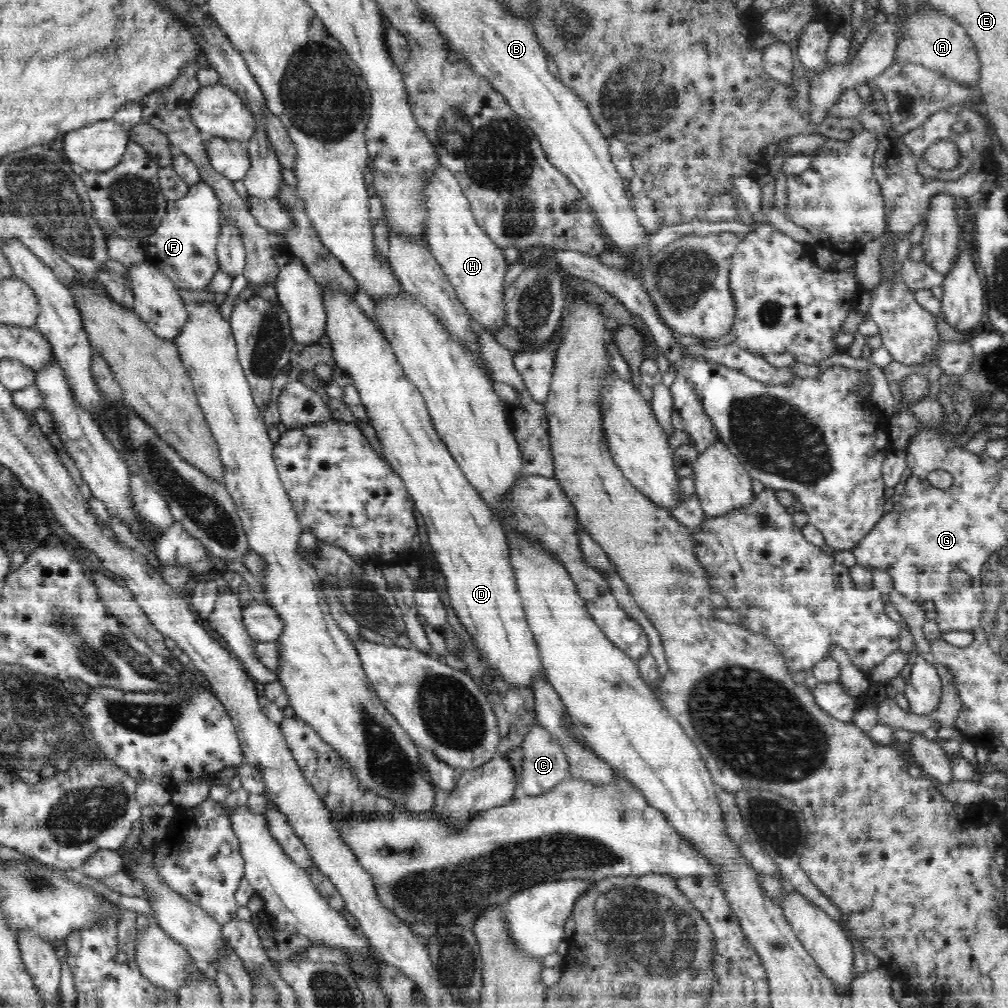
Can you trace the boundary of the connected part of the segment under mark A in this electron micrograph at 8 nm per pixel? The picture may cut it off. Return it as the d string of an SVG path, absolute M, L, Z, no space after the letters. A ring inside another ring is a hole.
M930 5L908 10L907 6L897 12L896 62L914 63L936 72L945 80L956 81L968 88L977 88L980 80L980 59L966 29L951 17L934 10Z

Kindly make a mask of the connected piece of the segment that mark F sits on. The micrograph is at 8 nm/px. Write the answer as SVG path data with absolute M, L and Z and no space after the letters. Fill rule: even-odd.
M200 179L182 198L169 202L166 218L152 236L140 242L145 261L168 275L176 287L204 291L219 270L216 253L217 236L222 223L219 208L220 201L214 189Z

